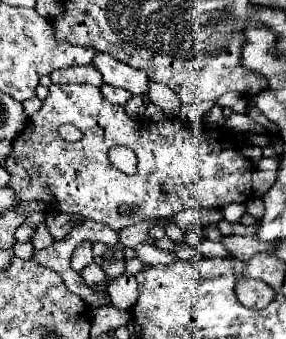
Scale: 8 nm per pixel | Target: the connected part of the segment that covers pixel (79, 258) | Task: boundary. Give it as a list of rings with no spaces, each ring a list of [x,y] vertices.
[[[85,240],[85,242],[81,242],[75,248],[75,252],[71,256],[71,268],[75,268],[77,272],[81,272],[85,266],[89,266],[93,262],[93,250],[91,250],[91,246],[93,246],[93,242]]]

